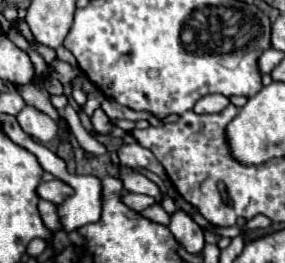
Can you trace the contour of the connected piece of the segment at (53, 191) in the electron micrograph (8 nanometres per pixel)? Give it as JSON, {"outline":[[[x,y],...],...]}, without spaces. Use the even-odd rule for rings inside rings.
{"outline":[[[61,180],[41,182],[41,184],[37,186],[37,196],[43,198],[43,200],[53,202],[53,204],[57,204],[57,206],[59,206],[67,196],[71,196],[71,194],[73,194],[71,186],[67,186],[67,184],[61,182]]]}

